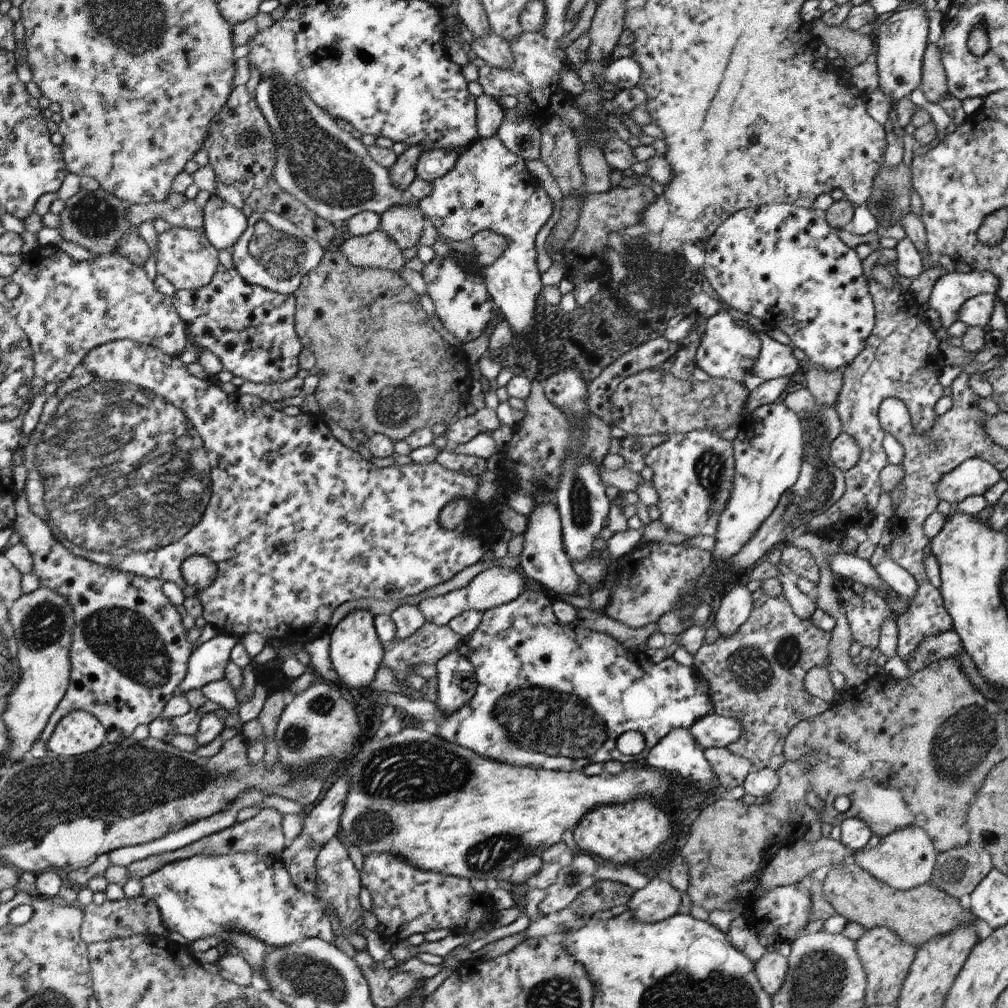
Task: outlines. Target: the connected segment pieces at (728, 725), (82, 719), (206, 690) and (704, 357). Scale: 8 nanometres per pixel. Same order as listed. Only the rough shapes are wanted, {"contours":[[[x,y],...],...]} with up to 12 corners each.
{"contours":[[[716,713],[689,731],[703,749],[727,747],[743,735],[734,717]],[[76,709],[55,728],[47,748],[64,758],[95,751],[107,729]],[[224,678],[205,684],[201,691],[207,700],[226,709],[226,726],[238,728],[241,704],[233,686]],[[728,310],[706,320],[695,364],[744,384],[761,340]]]}

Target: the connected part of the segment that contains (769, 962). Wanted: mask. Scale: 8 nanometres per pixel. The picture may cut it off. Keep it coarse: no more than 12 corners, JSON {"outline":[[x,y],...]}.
{"outline":[[773,951],[755,962],[762,988],[773,997],[787,975],[789,960]]}

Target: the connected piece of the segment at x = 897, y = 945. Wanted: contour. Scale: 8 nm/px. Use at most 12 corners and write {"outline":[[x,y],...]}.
{"outline":[[886,927],[855,943],[866,1006],[896,1004],[917,949]]}

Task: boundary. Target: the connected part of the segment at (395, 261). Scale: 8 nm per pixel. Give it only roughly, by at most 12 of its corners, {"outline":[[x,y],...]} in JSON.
{"outline":[[380,228],[340,249],[357,267],[400,274],[399,244]]}

